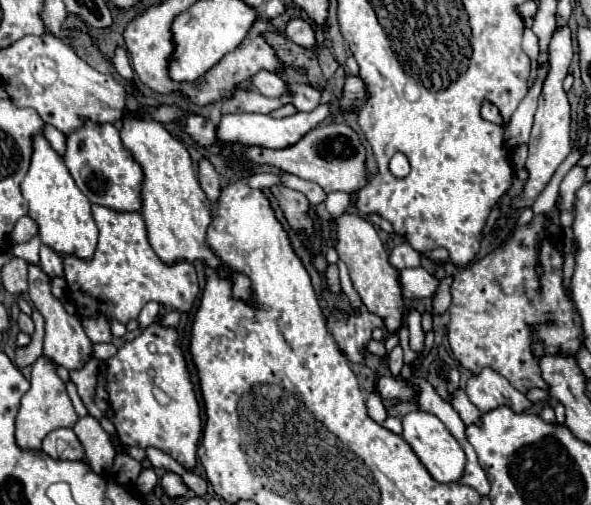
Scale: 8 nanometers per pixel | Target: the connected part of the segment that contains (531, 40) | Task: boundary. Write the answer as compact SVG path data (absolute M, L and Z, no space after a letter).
M525 29L525 35L523 35L523 51L531 57L531 59L537 59L537 53L539 53L539 47L537 47L537 37L531 29Z

